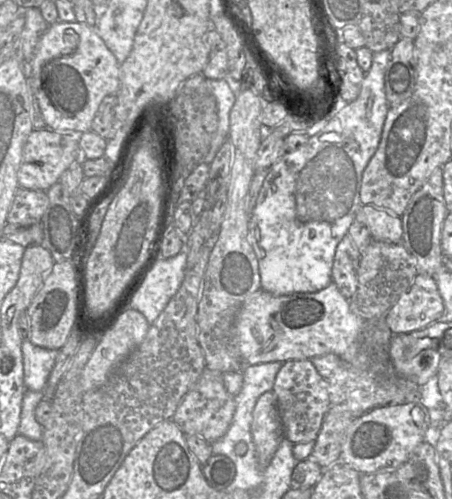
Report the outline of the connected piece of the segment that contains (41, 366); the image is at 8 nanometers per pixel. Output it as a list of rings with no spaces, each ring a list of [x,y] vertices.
[[[23,340],[21,352],[25,388],[30,391],[43,391],[56,362],[58,350],[41,348],[30,340]]]

